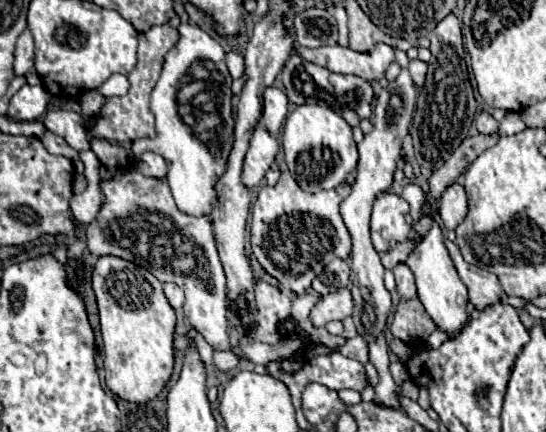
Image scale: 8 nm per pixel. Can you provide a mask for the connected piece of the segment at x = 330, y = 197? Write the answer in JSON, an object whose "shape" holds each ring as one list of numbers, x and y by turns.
{"shape":[[288,171,280,173,274,187,262,187,252,211,252,253,268,275,278,279,284,291,306,293,316,271,322,271,332,257,350,257,350,235,340,217,338,205,350,193,350,185,330,191,306,193]]}

